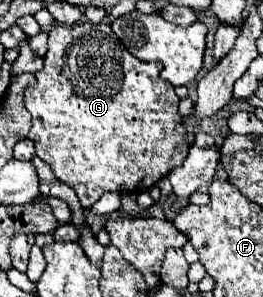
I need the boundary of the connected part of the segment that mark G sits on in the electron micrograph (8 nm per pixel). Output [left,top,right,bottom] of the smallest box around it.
[26,23,188,209]

